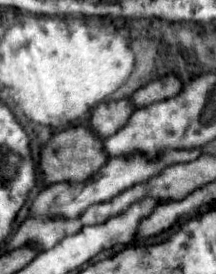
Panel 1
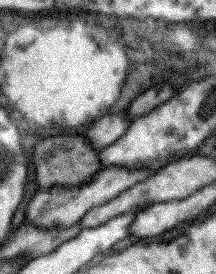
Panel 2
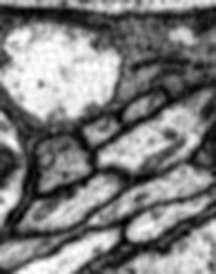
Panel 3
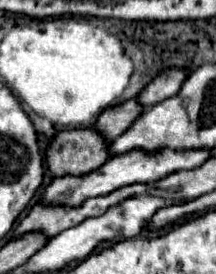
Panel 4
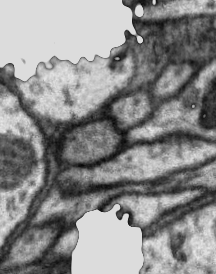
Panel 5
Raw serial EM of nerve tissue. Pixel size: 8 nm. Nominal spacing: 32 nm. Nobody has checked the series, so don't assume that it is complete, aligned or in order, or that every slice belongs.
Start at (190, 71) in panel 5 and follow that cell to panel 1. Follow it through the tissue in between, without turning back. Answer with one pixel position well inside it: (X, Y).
(158, 91)

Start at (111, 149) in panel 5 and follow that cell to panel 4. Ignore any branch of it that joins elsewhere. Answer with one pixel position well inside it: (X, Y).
(80, 152)

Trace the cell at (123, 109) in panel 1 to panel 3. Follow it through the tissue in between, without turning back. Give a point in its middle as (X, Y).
(102, 130)

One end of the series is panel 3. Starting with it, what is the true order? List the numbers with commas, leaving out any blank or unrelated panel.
3, 2, 1, 4, 5

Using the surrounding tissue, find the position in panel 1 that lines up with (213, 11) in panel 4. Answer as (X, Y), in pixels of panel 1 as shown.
(212, 16)

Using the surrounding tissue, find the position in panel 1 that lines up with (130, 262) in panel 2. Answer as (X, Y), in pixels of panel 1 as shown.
(129, 269)

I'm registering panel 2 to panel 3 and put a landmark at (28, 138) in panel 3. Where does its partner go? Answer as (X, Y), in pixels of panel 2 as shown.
(23, 137)

